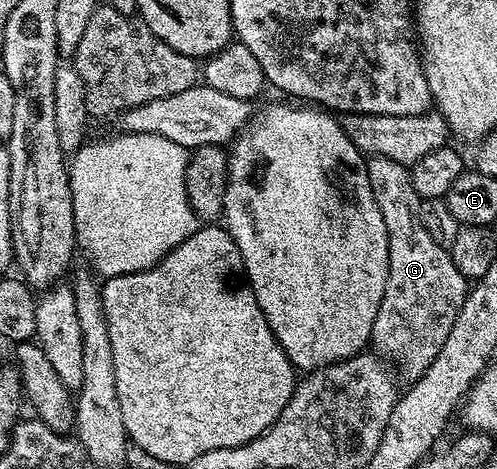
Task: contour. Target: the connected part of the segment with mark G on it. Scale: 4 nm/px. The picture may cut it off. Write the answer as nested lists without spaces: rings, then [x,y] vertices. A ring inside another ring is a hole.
[[[373,156],[366,158],[366,171],[376,208],[380,208],[384,228],[388,228],[388,280],[372,324],[370,342],[396,370],[398,365],[399,375],[402,373],[407,380],[413,380],[428,369],[432,360],[436,360],[440,344],[448,340],[448,332],[452,332],[452,324],[456,324],[456,316],[468,293],[468,279],[450,259],[449,249],[436,244],[418,223],[412,209],[416,195],[411,171],[396,160]]]

